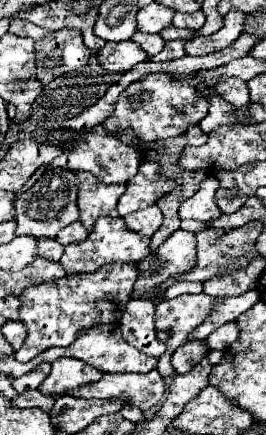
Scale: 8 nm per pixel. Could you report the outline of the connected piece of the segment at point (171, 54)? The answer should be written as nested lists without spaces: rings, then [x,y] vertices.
[[[174,40],[174,42],[166,42],[164,50],[148,60],[154,60],[154,62],[168,62],[168,60],[176,60],[176,58],[182,58],[186,52],[184,52],[184,42],[182,40]]]

